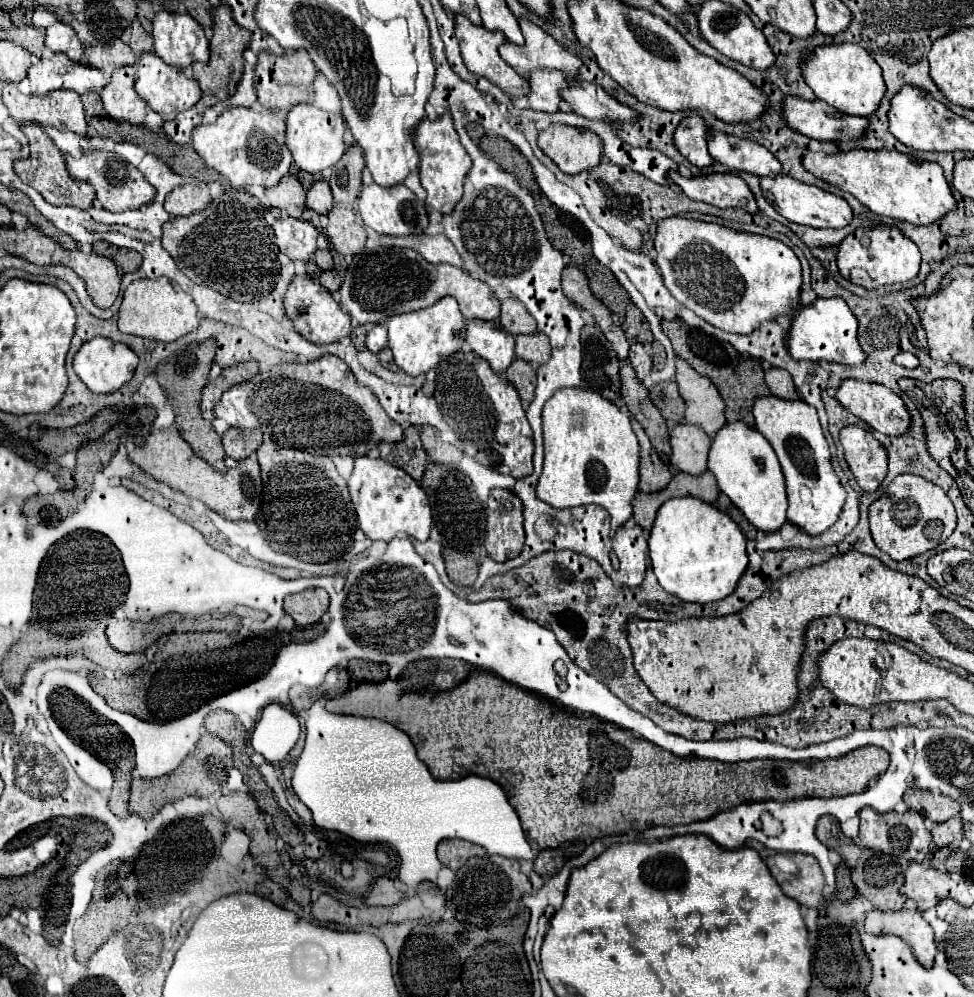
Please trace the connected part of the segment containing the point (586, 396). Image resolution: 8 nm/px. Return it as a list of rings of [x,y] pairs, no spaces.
[[[566,387],[544,404],[542,426],[546,458],[536,486],[538,498],[554,508],[598,504],[610,512],[612,532],[624,526],[632,518],[640,464],[640,446],[628,414],[588,388]]]

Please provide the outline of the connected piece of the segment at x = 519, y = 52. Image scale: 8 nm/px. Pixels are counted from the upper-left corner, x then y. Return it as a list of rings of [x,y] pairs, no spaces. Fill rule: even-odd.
[[[526,16],[518,18],[518,22],[520,22],[526,44],[518,46],[518,44],[510,44],[510,40],[506,40],[500,46],[500,56],[520,76],[528,76],[528,72],[534,70],[536,66],[558,68],[568,78],[578,76],[578,68],[582,66],[582,60],[576,54],[570,54],[558,40],[554,40],[540,26],[532,24]]]

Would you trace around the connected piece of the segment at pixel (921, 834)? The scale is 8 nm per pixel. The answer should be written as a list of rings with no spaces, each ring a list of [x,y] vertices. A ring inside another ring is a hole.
[[[872,808],[860,810],[860,840],[870,850],[902,856],[906,860],[916,860],[916,862],[924,862],[926,854],[932,848],[932,834],[926,828],[924,818],[914,810],[906,810],[904,814],[894,814],[894,812],[878,814]]]

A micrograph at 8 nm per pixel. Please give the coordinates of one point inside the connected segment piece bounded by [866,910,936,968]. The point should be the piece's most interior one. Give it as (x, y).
(909, 925)

